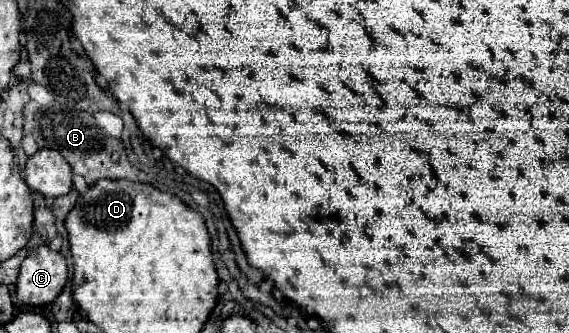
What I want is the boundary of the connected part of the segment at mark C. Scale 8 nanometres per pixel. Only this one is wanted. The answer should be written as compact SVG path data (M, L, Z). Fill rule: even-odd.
M36 246L30 250L20 266L16 296L30 306L46 306L62 292L68 280L68 266L60 252L52 252L48 246Z

